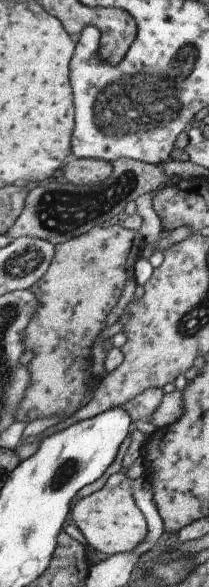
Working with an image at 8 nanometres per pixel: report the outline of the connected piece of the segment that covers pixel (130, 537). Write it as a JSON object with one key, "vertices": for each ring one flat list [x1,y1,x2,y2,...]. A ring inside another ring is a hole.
{"vertices":[[122,470,112,474,100,490,92,491,78,500,70,514,87,540,87,544,97,552,115,555,131,551,144,540,144,537,147,537,148,525,145,516,136,506,130,479]]}

